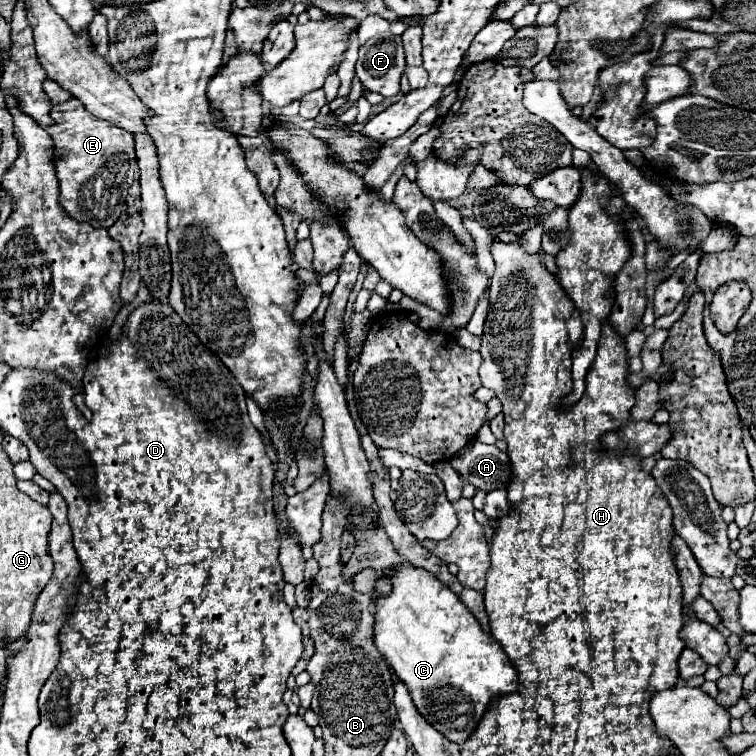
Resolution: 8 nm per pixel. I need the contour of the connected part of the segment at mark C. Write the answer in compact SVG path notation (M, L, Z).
M401 562L389 574L391 592L383 596L373 596L375 622L373 622L373 640L377 650L385 656L395 676L407 686L411 700L419 714L441 734L445 734L455 744L463 744L471 732L477 728L483 718L489 702L499 694L513 692L517 688L517 672L503 652L501 644L493 636L485 634L477 618L467 610L457 594L449 590L439 578L431 572Z

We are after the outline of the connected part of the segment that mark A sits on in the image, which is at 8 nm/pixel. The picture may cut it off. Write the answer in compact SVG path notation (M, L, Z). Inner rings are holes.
M477 440L465 446L465 450L461 450L461 454L451 460L451 466L475 488L485 492L507 488L511 478L511 462L507 454L497 446L487 446Z

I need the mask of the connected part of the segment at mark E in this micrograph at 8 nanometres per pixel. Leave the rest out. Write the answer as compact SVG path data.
M71 98L65 104L57 104L51 108L49 112L53 124L47 126L45 130L49 132L49 136L55 142L55 172L57 172L57 180L59 180L59 204L65 210L67 216L71 216L77 222L87 222L93 228L109 228L113 226L113 222L121 216L123 206L125 206L125 198L127 192L133 184L135 178L135 170L137 170L137 158L135 158L135 150L133 150L133 136L107 122L101 120L97 116L93 116L91 112L85 110L85 106L81 106L81 102L77 102L77 98Z

